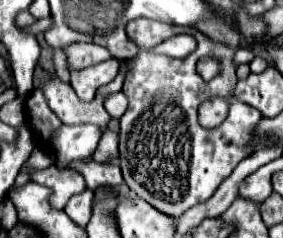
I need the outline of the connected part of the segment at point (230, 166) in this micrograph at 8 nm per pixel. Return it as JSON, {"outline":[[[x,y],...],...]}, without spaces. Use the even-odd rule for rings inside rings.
{"outline":[[[151,19],[131,21],[127,25],[127,37],[141,49],[141,53],[129,59],[121,89],[129,99],[129,107],[119,119],[119,167],[125,183],[135,195],[149,201],[161,213],[179,217],[189,207],[207,201],[231,175],[237,163],[251,155],[249,141],[263,115],[245,103],[233,101],[227,119],[219,127],[203,129],[197,123],[199,103],[213,95],[231,95],[237,83],[237,65],[233,61],[235,49],[225,49],[225,45],[209,41],[209,37],[193,27],[167,25]],[[179,33],[195,37],[197,49],[191,55],[185,59],[173,59],[153,53],[153,47]],[[205,55],[215,55],[221,61],[221,75],[211,81],[203,81],[195,71],[197,61]]]}

